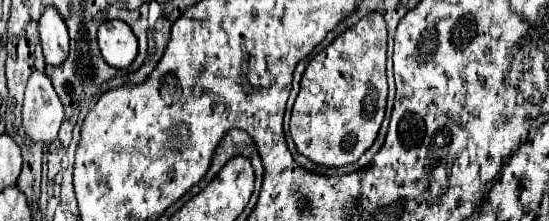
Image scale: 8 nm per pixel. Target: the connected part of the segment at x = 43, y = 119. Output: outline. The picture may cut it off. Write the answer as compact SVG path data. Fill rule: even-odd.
M33 72L27 80L23 102L23 130L31 142L51 144L63 122L63 104L43 72Z

